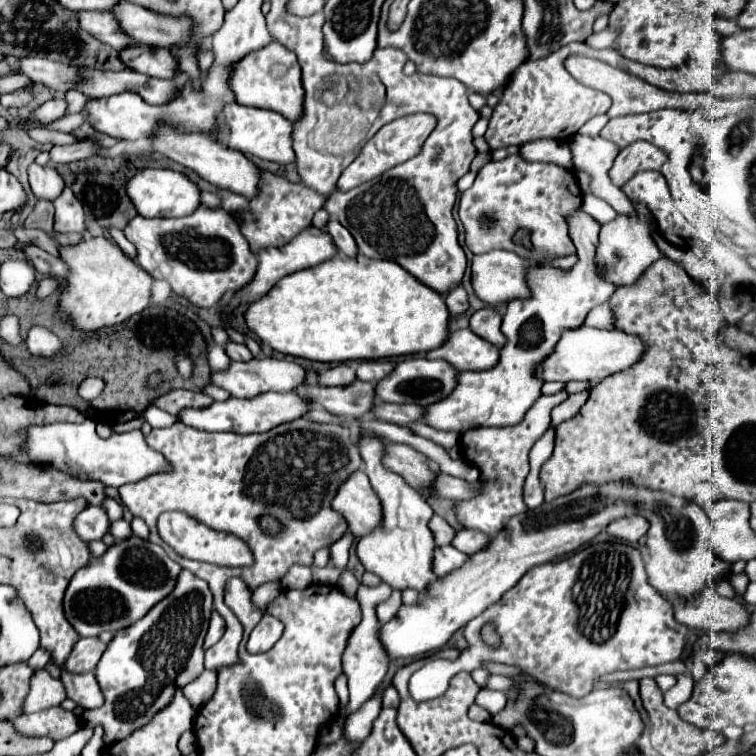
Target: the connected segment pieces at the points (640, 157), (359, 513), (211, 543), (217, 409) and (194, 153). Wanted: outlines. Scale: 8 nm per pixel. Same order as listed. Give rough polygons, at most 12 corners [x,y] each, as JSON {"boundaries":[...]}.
{"boundaries":[[[644,140],[621,150],[610,180],[624,186],[642,170],[660,170],[668,156]],[[358,470],[332,500],[354,536],[382,524],[380,498]],[[162,514],[158,532],[180,556],[250,566],[240,538],[188,514]],[[296,392],[182,410],[198,430],[250,434],[302,418]],[[206,134],[152,138],[158,154],[256,198],[262,168]]]}

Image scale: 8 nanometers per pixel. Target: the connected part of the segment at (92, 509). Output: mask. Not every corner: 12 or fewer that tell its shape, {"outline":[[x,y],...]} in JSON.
{"outline":[[88,506],[74,520],[86,542],[102,540],[110,520],[102,506]]}

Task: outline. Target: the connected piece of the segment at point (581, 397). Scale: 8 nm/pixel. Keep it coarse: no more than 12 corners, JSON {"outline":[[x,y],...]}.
{"outline":[[590,390],[572,394],[552,410],[552,426],[570,420]]}

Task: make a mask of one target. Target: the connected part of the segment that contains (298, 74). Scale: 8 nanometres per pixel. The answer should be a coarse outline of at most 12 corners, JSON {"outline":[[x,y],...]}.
{"outline":[[272,42],[238,62],[238,104],[304,116],[296,54]]}

